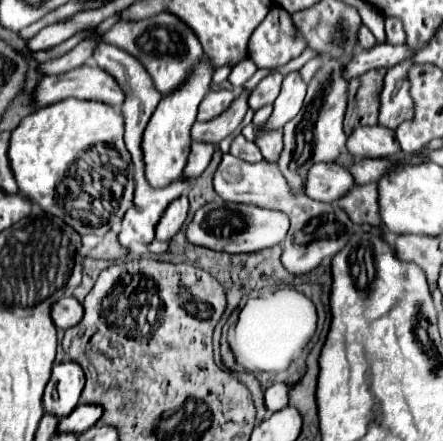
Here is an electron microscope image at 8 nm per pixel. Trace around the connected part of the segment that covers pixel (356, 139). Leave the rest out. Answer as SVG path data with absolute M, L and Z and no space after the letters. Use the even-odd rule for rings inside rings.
M381 125L357 127L347 139L347 149L355 159L363 159L363 157L391 159L397 153L401 153L395 131L381 127Z

